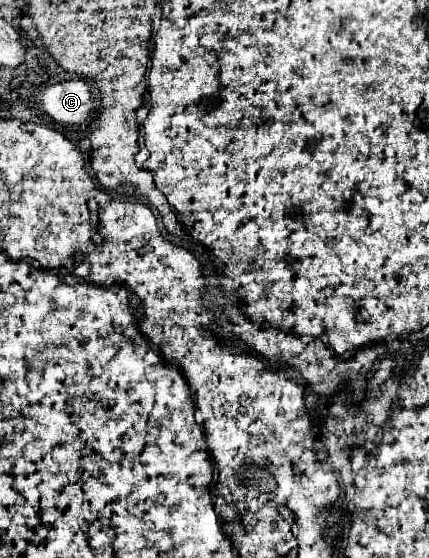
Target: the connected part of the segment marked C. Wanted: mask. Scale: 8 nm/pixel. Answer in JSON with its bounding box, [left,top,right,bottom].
[40,80,98,124]

